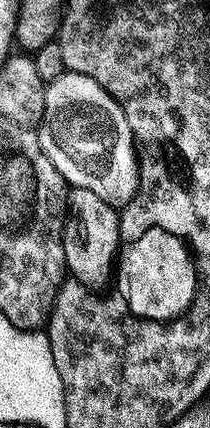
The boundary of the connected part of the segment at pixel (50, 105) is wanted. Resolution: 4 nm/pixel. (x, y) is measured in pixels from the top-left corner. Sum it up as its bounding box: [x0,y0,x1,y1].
[37,71,138,207]

